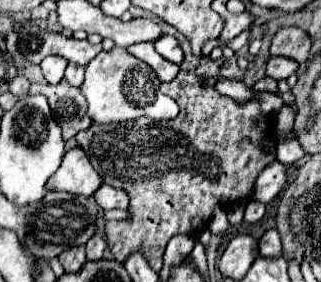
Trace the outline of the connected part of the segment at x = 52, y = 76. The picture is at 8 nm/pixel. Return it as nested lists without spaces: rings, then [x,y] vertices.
[[[47,56],[41,60],[41,70],[43,70],[43,76],[49,84],[57,84],[61,78],[63,78],[63,72],[65,72],[65,58],[61,56]]]

